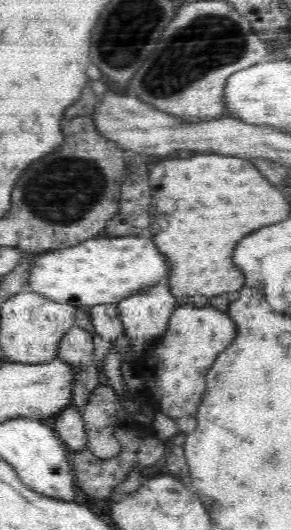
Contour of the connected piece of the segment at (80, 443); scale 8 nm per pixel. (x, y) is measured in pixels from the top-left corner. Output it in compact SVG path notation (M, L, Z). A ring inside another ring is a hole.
M73 405L59 411L58 418L55 418L54 431L72 452L82 450L88 445L82 411Z

